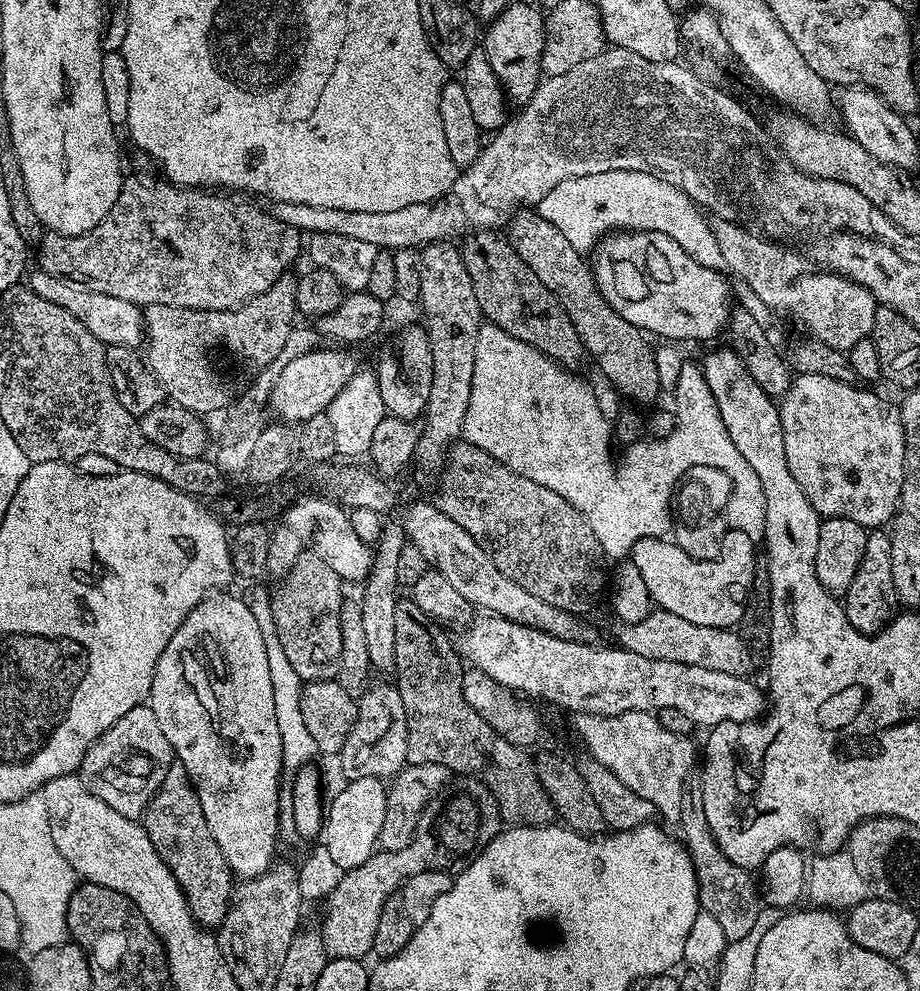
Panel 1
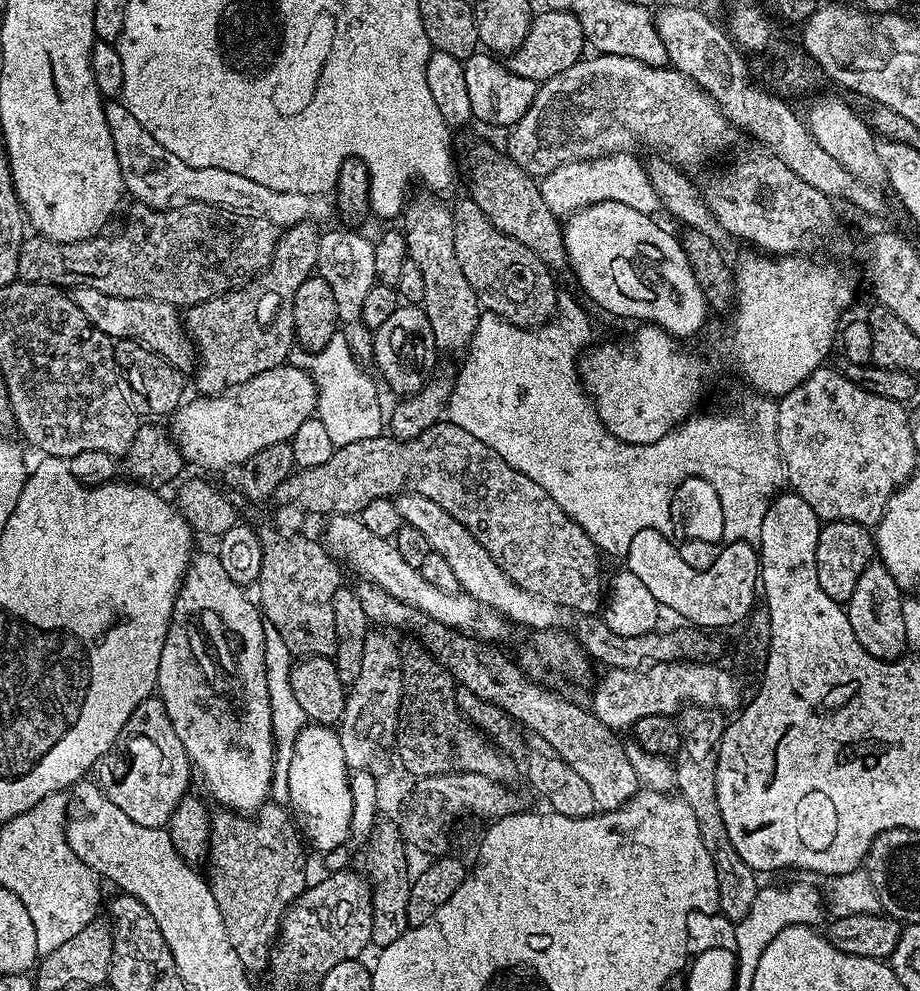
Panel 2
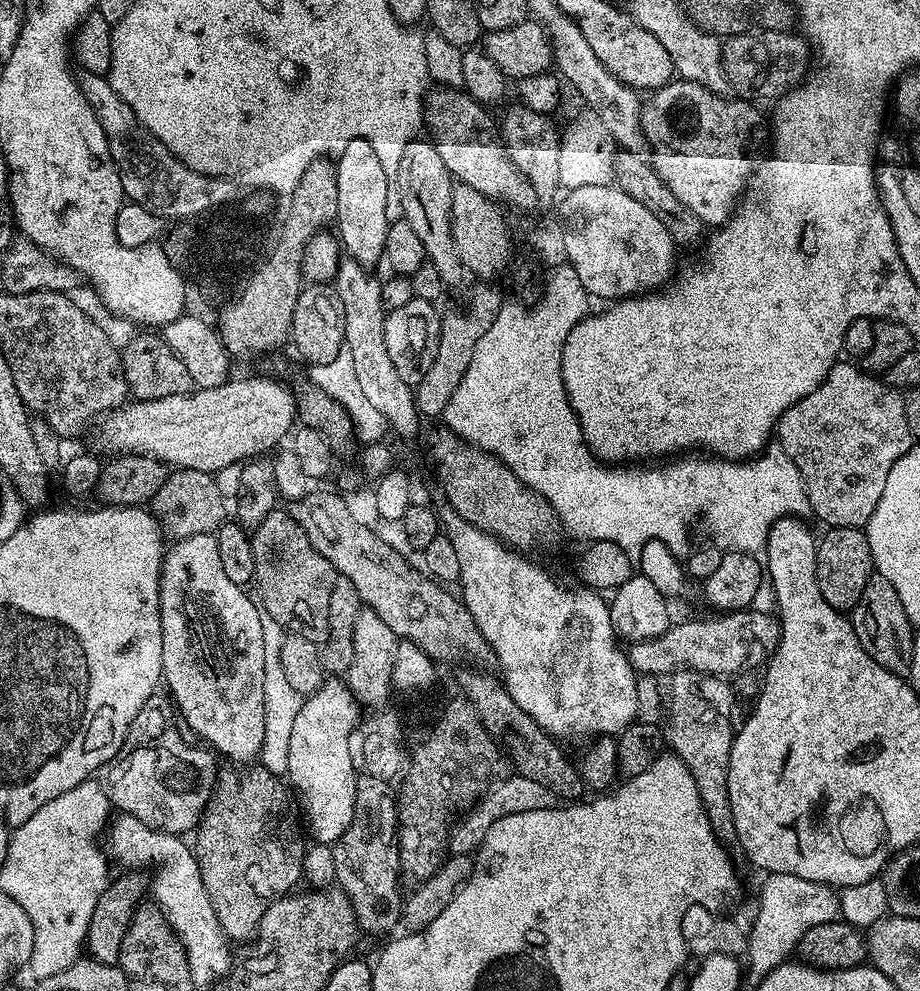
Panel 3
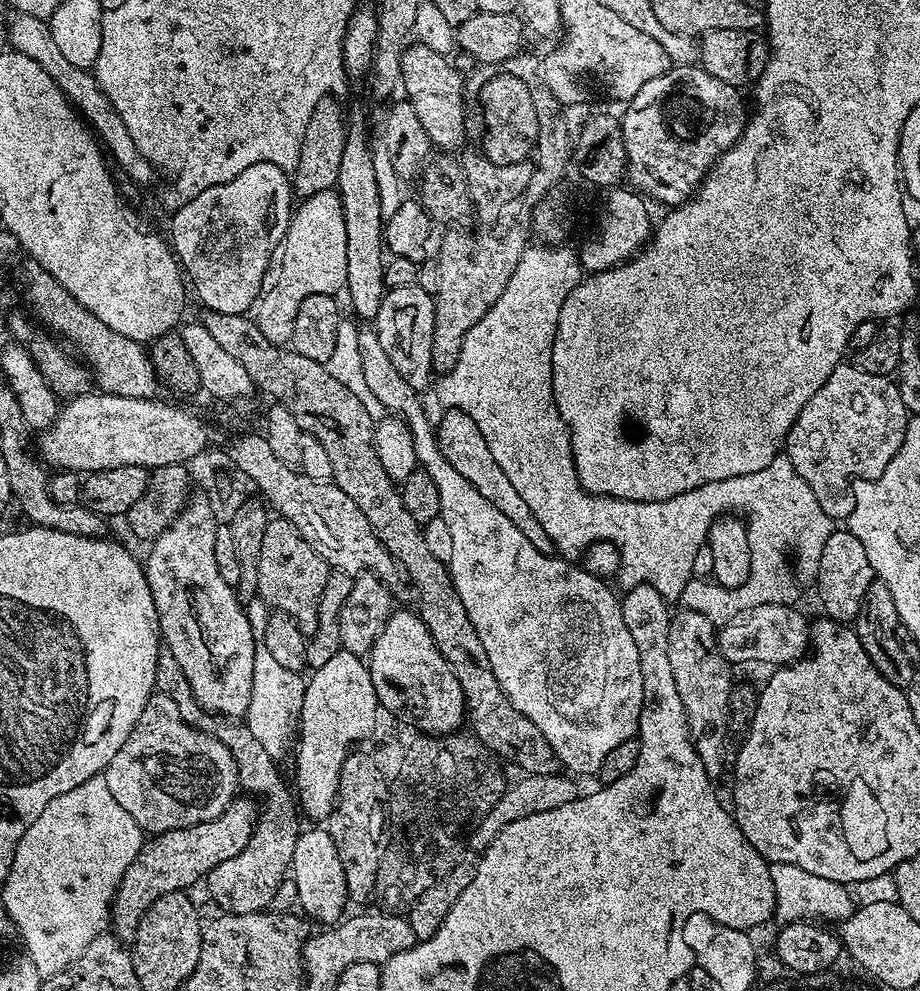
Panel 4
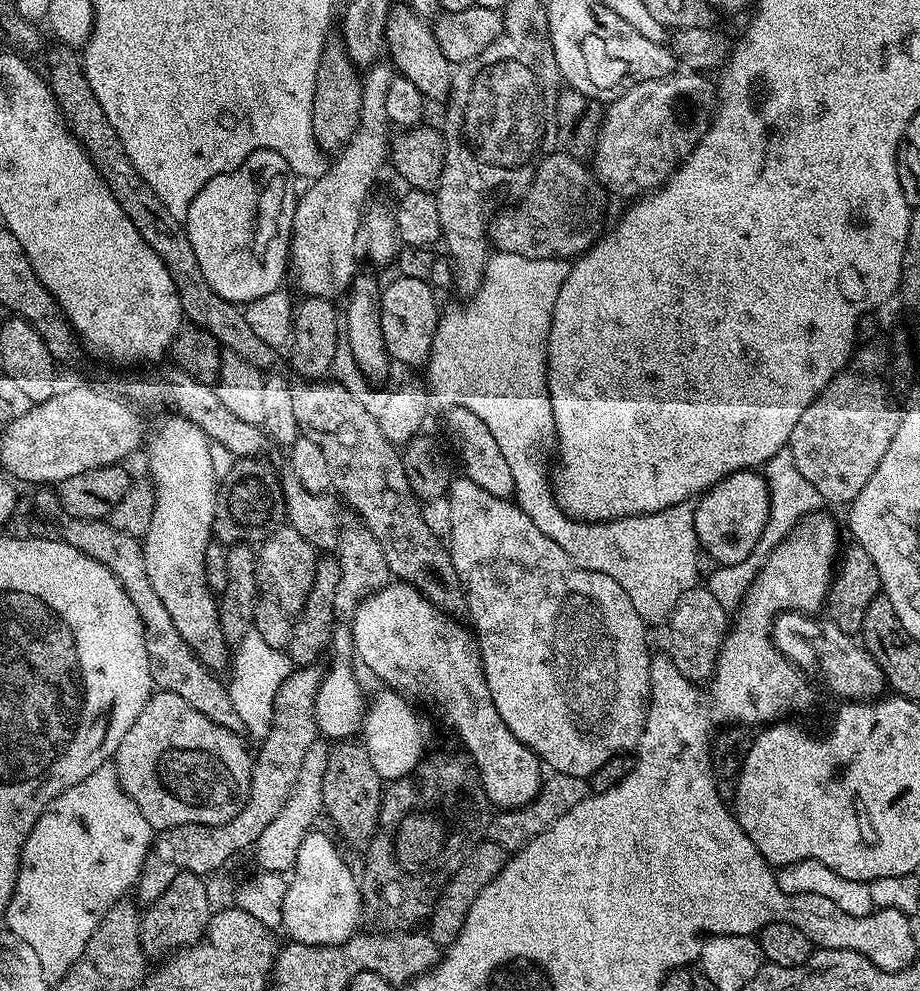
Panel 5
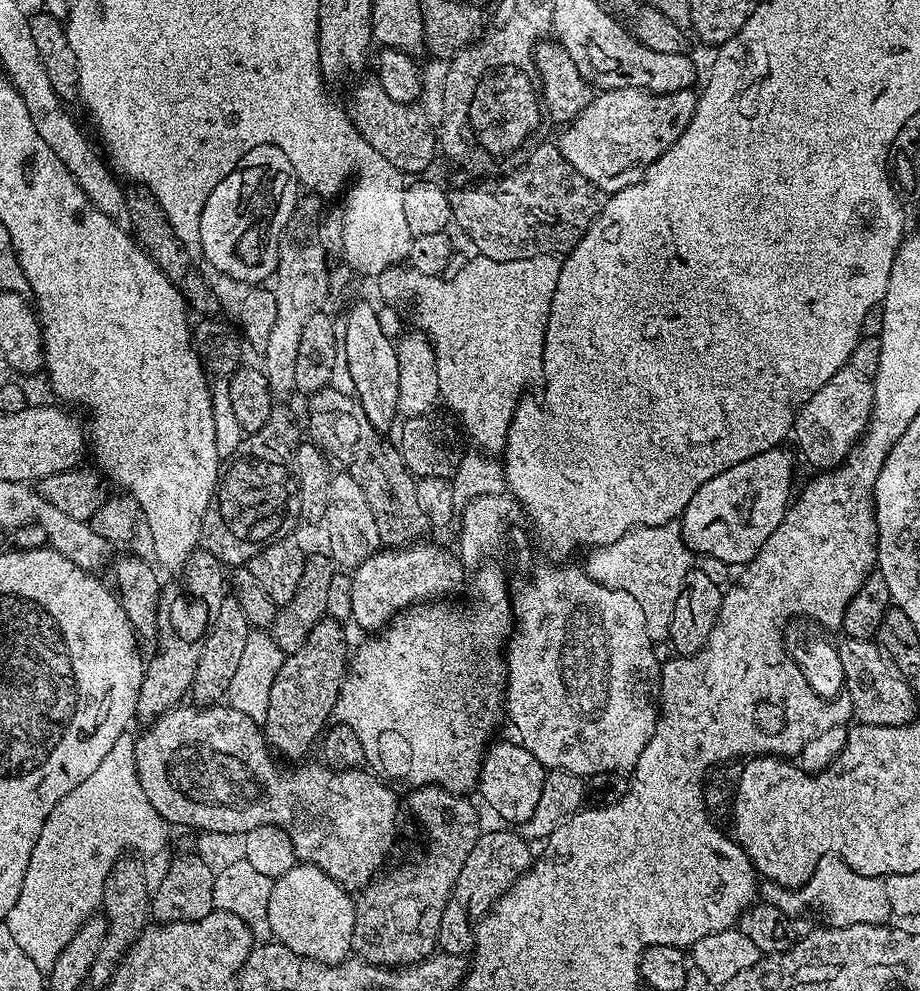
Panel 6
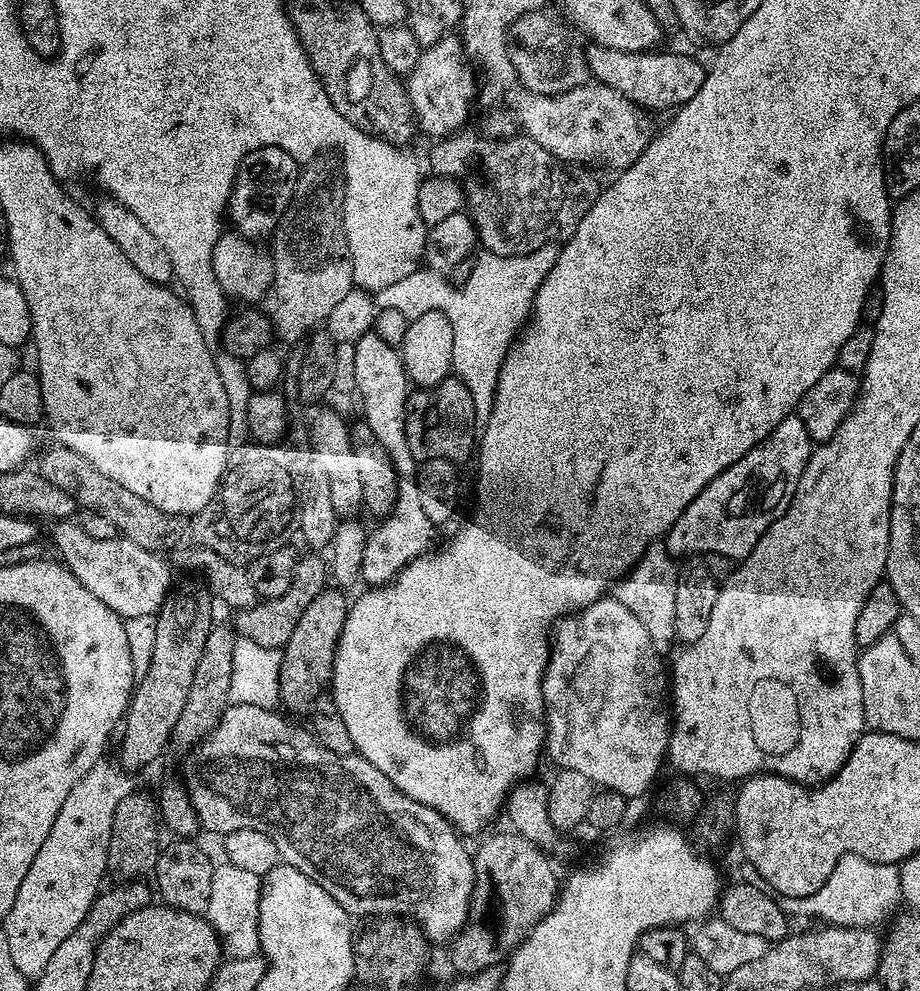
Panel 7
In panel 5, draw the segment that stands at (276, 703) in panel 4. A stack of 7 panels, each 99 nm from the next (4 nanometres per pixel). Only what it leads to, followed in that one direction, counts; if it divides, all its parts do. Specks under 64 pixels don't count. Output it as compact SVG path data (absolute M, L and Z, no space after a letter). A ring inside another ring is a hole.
M256 631L247 632L235 645L234 655L230 660L232 677L226 680L230 694L230 702L234 702L234 711L242 718L242 726L247 735L262 738L270 734L270 726L274 718L274 698L278 698L278 690L282 682L294 671L292 657L287 651L268 645L262 634Z

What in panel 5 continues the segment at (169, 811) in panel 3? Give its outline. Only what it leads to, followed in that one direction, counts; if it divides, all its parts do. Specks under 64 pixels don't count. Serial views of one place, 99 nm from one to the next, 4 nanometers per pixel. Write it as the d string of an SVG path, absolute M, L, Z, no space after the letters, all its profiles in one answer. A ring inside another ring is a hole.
M156 690L118 746L114 757L116 777L153 830L183 824L229 824L246 802L252 781L254 756L251 751L248 753L247 746L240 739L237 733L210 722L206 714L198 714L198 710L194 710L190 702L178 698L178 694Z

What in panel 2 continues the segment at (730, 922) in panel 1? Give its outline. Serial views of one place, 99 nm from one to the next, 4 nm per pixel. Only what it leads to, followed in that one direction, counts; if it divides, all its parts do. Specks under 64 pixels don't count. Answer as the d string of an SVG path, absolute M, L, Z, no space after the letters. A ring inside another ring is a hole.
M688 706L679 713L678 723L680 748L674 753L675 787L680 799L686 802L686 806L690 806L698 824L698 834L702 834L702 846L706 846L714 862L714 870L718 874L720 912L735 922L750 914L750 906L754 906L758 891L758 876L750 866L746 866L746 862L742 862L742 858L738 858L738 850L734 850L734 842L730 842L730 834L726 834L726 822L722 822L722 810L718 810L716 751L726 727L726 716L714 708Z

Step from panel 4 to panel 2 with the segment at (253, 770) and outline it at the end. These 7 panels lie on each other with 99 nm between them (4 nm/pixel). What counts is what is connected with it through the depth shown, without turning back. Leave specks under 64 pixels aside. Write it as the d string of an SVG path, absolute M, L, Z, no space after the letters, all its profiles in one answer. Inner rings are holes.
M264 803L249 818L231 810L220 810L211 817L208 831L208 872L206 879L212 887L214 902L218 902L218 910L222 910L222 922L226 926L226 935L230 938L230 946L234 946L234 954L242 962L242 966L250 974L263 973L268 967L268 959L272 957L272 945L280 934L280 918L287 908L299 898L310 883L308 877L308 860L304 857L305 841L302 839L295 819L283 804Z

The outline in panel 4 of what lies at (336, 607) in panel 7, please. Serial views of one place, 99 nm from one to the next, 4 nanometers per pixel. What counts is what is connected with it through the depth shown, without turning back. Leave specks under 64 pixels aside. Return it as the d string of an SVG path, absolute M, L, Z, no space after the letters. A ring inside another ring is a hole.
M252 798L240 799L232 799L218 818L192 824L189 828L158 832L145 839L144 845L138 850L138 858L130 862L112 899L111 935L131 942L136 937L136 927L142 914L146 914L146 910L150 910L150 906L154 906L160 896L188 890L191 884L196 884L199 880L201 883L202 878L207 877L210 870L214 870L214 866L219 866L221 862L227 862L246 850L256 829L258 804Z

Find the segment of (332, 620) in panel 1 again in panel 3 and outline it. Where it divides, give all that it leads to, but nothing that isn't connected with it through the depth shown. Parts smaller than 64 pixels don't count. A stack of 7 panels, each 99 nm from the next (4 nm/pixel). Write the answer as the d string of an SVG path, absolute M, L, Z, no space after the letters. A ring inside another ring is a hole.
M278 506L270 514L266 514L259 526L251 529L250 535L256 571L254 588L260 591L259 607L270 614L270 618L274 618L281 629L302 634L302 638L310 638L310 642L318 646L324 645L330 630L330 593L334 591L334 582L338 575L336 567L313 546L295 515L291 511L283 512L283 507Z

